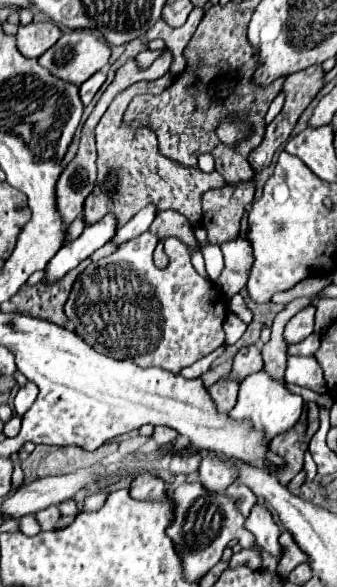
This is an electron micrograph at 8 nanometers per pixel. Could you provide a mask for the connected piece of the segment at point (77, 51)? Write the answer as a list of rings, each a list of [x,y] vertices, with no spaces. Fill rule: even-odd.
[[[74,30],[62,34],[62,38],[48,48],[38,62],[56,78],[80,86],[106,66],[108,58],[110,46],[102,38],[92,36],[88,30]]]

